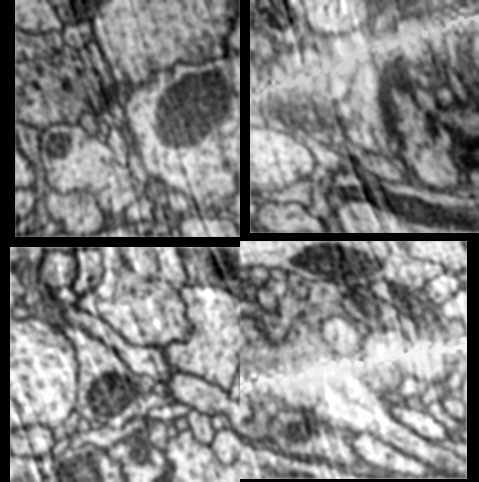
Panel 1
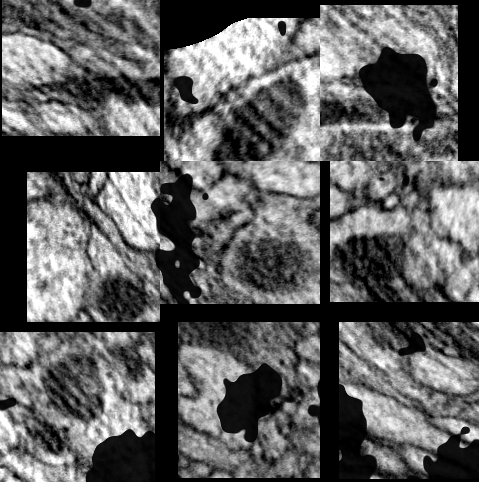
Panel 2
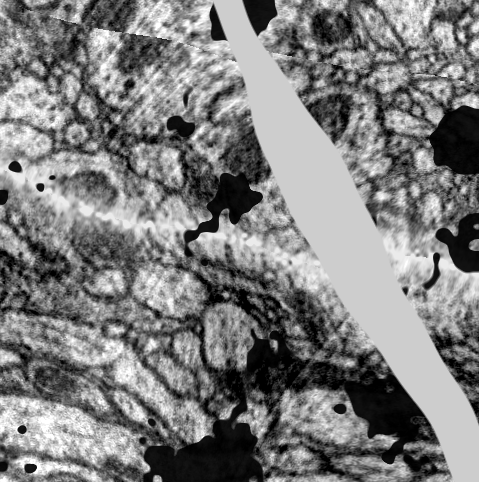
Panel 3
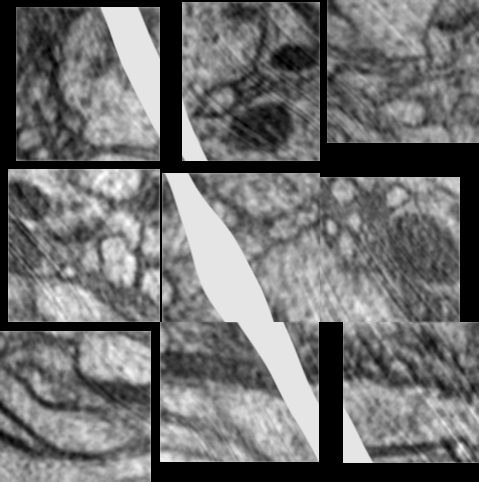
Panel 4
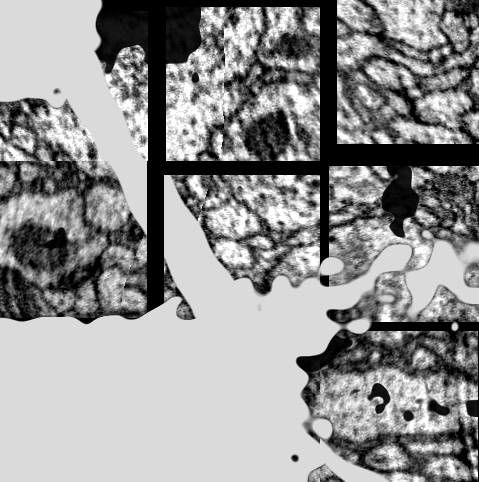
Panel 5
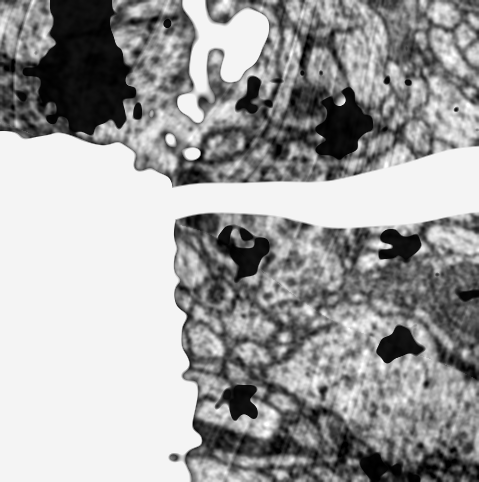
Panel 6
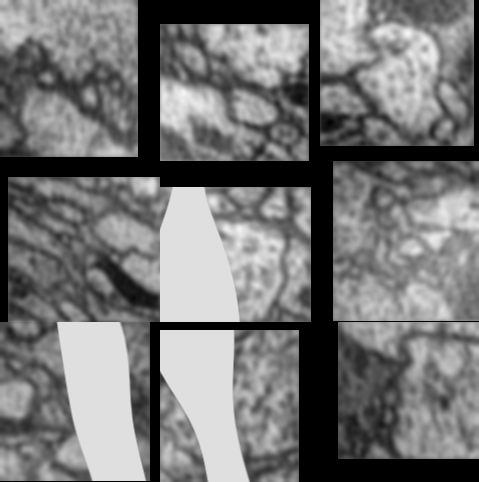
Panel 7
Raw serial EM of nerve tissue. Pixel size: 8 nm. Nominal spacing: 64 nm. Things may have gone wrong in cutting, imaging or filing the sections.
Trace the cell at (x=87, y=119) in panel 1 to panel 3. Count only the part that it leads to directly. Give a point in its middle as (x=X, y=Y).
(x=39, y=68)

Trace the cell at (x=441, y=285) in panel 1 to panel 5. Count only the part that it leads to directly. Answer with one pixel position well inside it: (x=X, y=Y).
(x=112, y=256)

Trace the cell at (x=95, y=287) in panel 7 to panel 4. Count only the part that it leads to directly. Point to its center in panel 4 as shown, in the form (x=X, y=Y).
(x=53, y=393)

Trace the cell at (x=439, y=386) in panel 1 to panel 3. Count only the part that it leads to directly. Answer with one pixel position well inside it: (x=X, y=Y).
(x=154, y=343)

